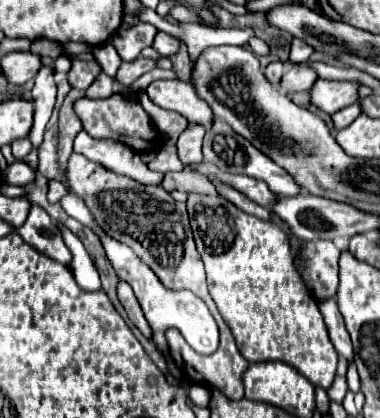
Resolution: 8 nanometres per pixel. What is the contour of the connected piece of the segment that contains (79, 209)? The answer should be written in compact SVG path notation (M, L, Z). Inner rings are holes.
M73 193L65 195L65 197L61 199L61 205L63 205L63 209L65 209L65 213L67 213L69 217L73 217L73 219L85 223L85 226L91 227L100 235L101 242L103 243L111 265L116 267L116 273L117 267L123 269L121 275L125 275L125 281L131 285L131 289L133 289L133 293L135 293L135 297L137 297L137 301L139 301L139 305L141 305L141 311L143 311L145 319L147 319L147 323L149 323L149 327L151 327L151 331L153 331L153 335L151 335L153 345L157 347L157 351L159 351L161 355L165 355L167 361L171 361L171 355L169 355L169 351L167 351L165 331L171 329L171 327L179 329L181 335L185 337L185 341L187 341L197 353L207 355L207 353L213 353L213 351L217 349L217 345L219 345L219 329L217 329L217 323L215 323L213 315L209 313L207 305L205 305L197 295L193 295L191 291L175 291L175 289L165 287L165 285L159 281L159 277L151 271L151 267L145 265L127 245L119 243L119 241L115 241L112 237L99 231L98 226L93 224L93 217L91 217L89 209L85 207L83 199L79 199L77 195L73 195ZM123 257L125 257L125 263L123 263Z

